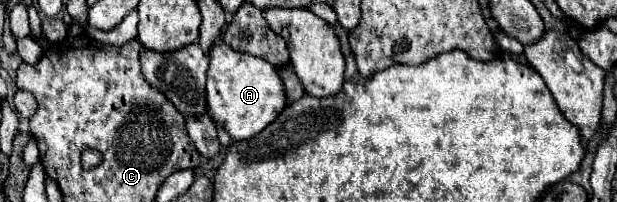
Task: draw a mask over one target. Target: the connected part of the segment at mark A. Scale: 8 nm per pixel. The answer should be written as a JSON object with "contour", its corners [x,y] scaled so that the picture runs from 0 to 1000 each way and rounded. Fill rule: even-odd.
{"contour":[[[366,213],[340,243],[340,332],[334,391],[334,530],[347,609],[357,609],[376,698],[392,698],[431,639],[460,540],[460,431],[444,332],[412,272],[379,252]]]}

